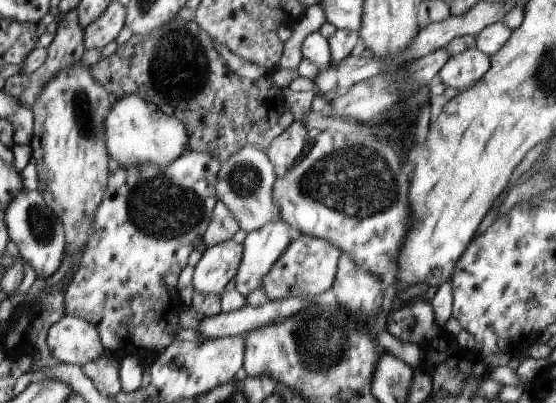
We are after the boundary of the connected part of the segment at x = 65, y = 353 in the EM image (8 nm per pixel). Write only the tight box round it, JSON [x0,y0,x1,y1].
[46,315,105,366]

